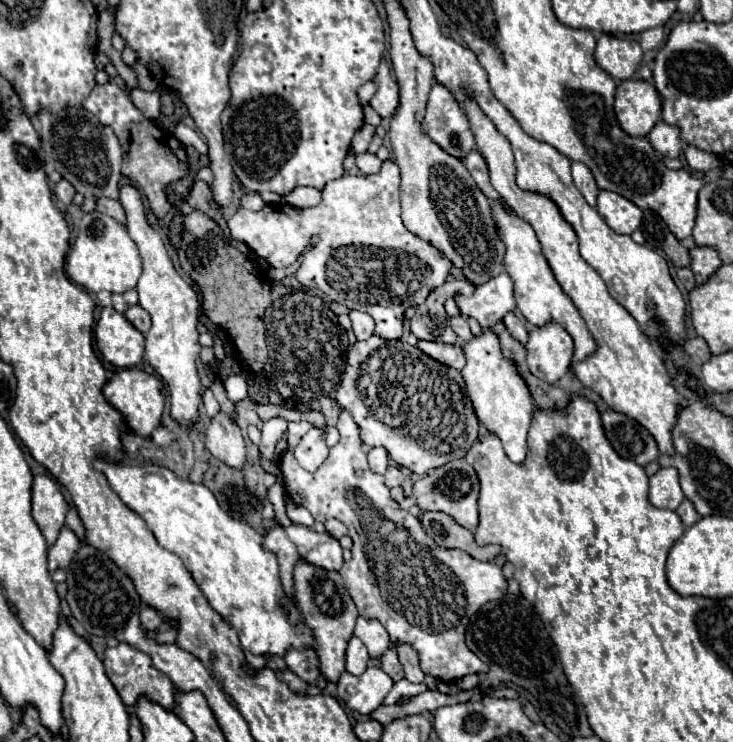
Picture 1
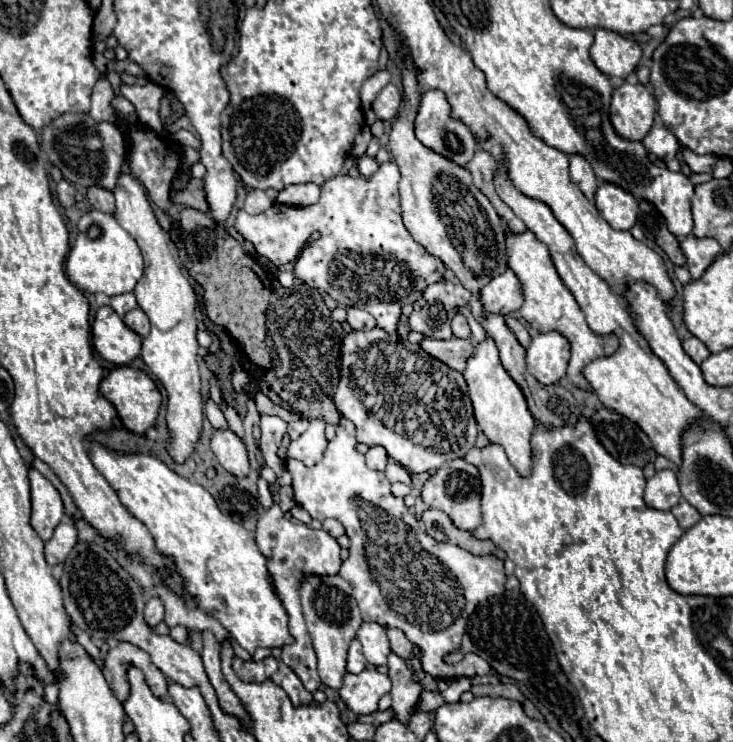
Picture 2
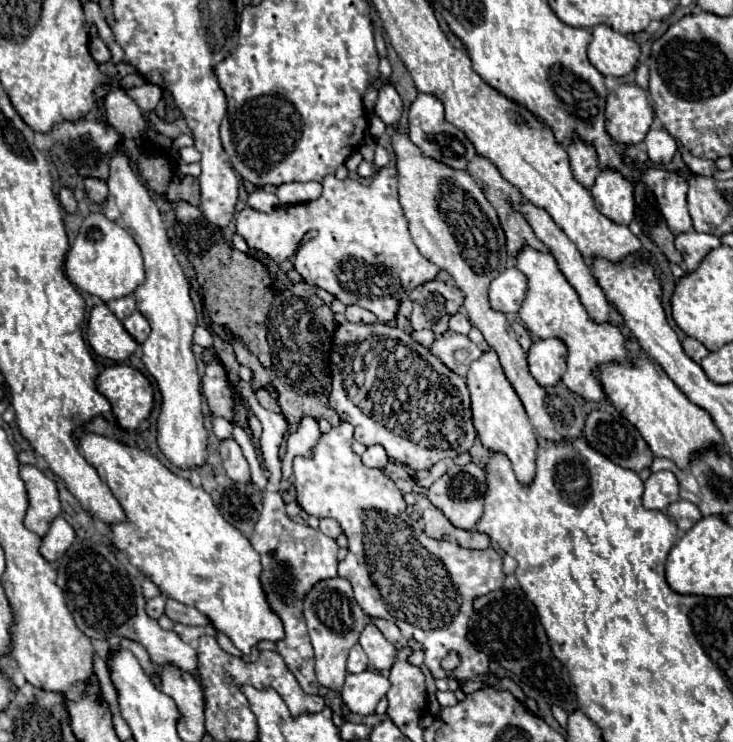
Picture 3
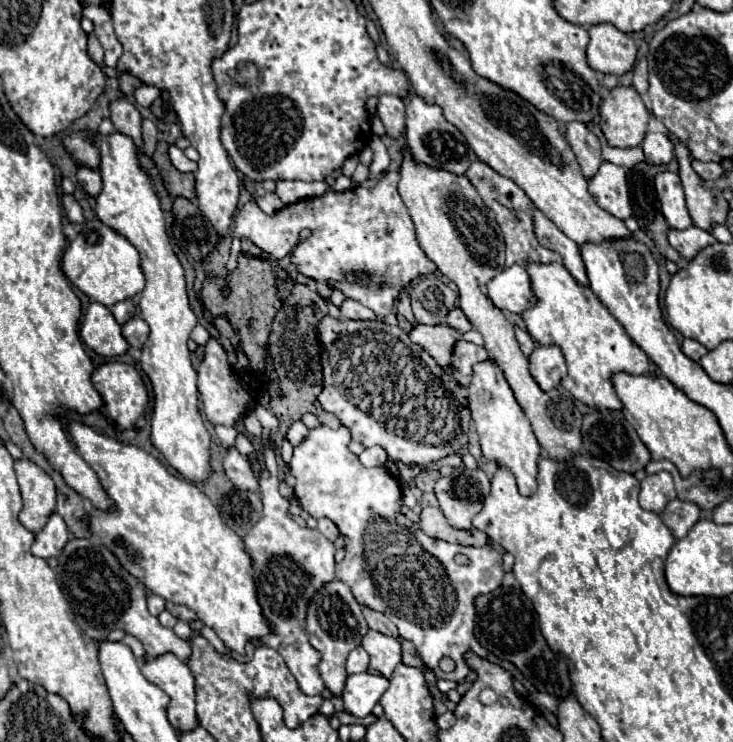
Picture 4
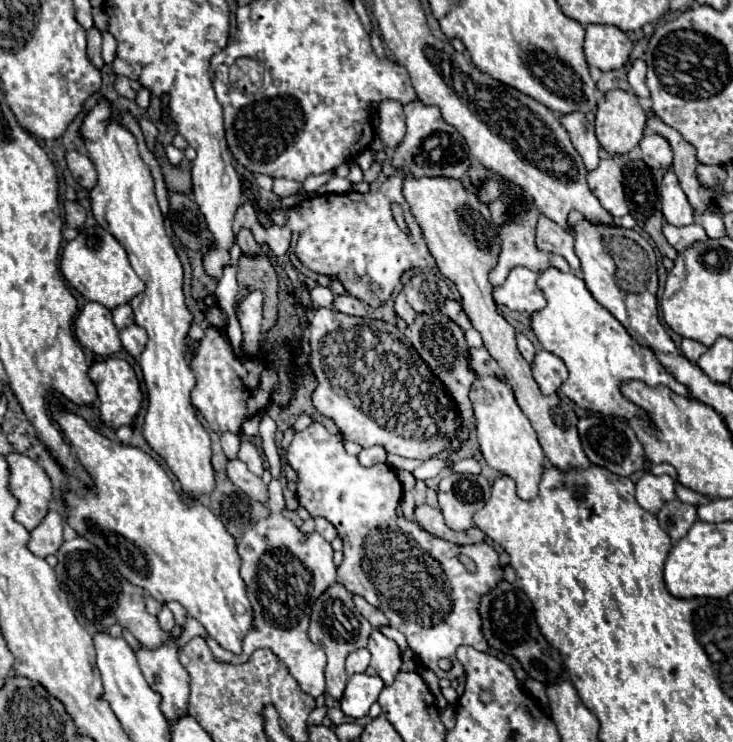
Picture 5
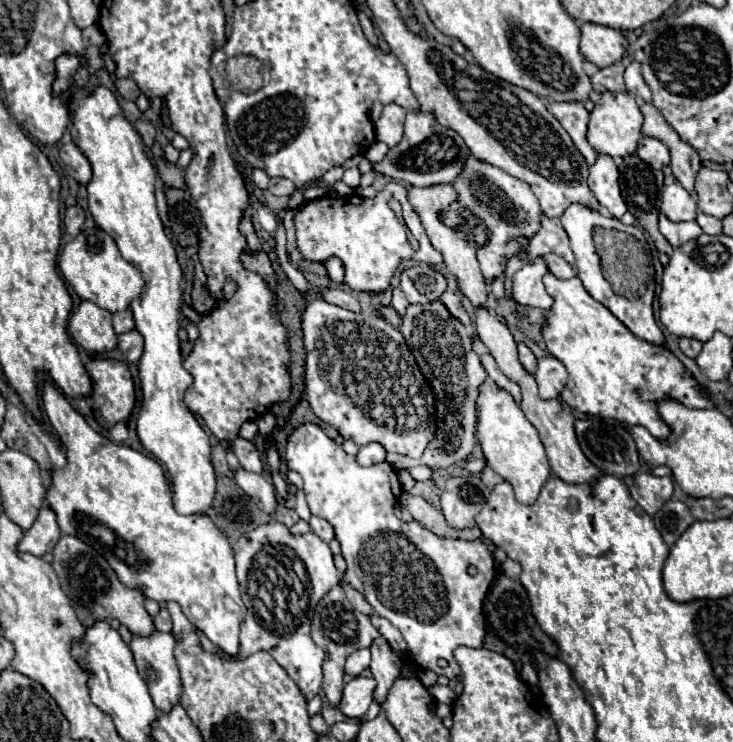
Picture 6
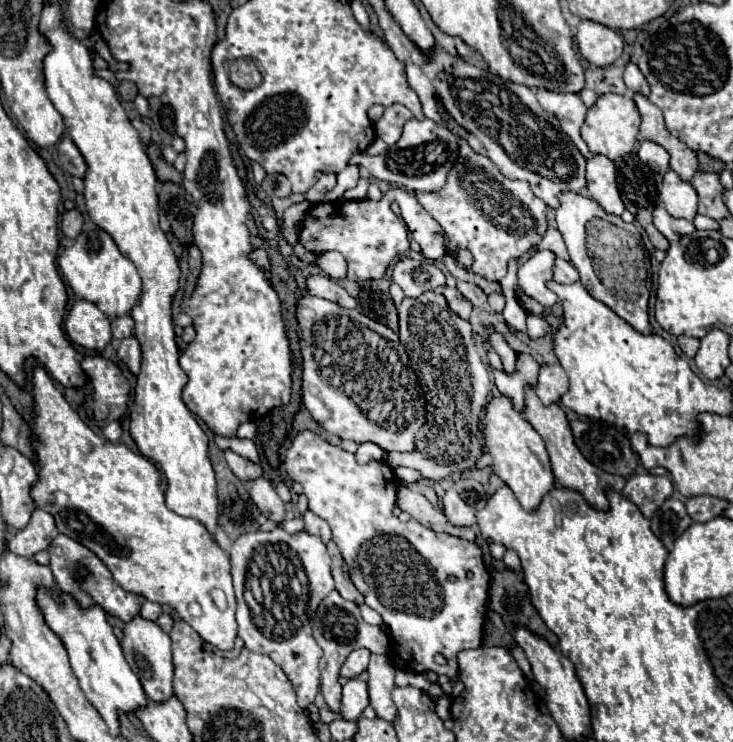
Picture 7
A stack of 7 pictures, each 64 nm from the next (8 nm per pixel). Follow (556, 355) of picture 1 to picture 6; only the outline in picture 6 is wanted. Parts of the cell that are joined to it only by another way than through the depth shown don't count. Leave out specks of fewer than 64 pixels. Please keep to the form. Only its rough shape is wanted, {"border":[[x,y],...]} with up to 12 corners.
{"border":[[554,356],[538,360],[540,398],[558,398],[568,372]]}

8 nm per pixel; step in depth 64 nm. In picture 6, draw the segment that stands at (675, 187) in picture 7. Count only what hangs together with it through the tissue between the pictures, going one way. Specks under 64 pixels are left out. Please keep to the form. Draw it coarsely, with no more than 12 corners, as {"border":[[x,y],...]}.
{"border":[[666,174],[660,212],[670,220],[696,220],[694,196]]}

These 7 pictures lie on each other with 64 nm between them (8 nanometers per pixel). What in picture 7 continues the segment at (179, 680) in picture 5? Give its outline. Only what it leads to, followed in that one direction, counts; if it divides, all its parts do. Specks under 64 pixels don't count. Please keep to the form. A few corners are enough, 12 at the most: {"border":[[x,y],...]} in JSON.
{"border":[[142,616],[122,652],[154,702],[172,696],[170,636]]}

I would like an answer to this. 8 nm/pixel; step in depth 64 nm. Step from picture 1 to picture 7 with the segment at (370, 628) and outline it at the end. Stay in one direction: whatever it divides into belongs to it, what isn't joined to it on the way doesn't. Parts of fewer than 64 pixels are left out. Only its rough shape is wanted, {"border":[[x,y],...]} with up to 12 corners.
{"border":[[388,654],[368,664],[368,698],[376,716],[394,722],[396,666]]}

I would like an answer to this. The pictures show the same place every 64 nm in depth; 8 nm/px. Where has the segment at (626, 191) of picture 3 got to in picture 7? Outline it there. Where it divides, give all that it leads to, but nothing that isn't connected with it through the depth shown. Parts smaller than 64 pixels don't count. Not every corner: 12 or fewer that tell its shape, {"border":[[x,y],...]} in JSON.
{"border":[[592,156],[586,190],[608,214],[624,204],[616,186],[614,162]]}

